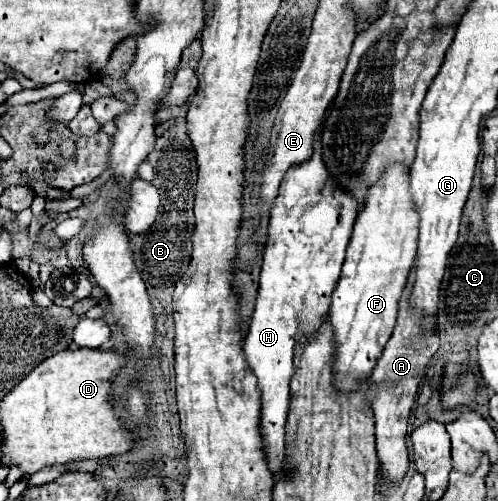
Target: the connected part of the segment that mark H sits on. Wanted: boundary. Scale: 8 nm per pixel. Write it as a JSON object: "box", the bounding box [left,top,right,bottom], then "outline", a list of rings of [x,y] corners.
{"box":[244,136,358,478],"outline":[[[318,136],[310,162],[288,170],[280,184],[276,204],[270,212],[270,240],[264,250],[256,308],[244,338],[244,358],[260,390],[260,422],[272,478],[278,478],[284,462],[284,424],[290,402],[288,384],[294,374],[294,350],[302,336],[316,334],[324,324],[330,294],[340,278],[346,246],[358,216],[354,198],[342,190],[332,196],[322,194],[326,174]]]}

